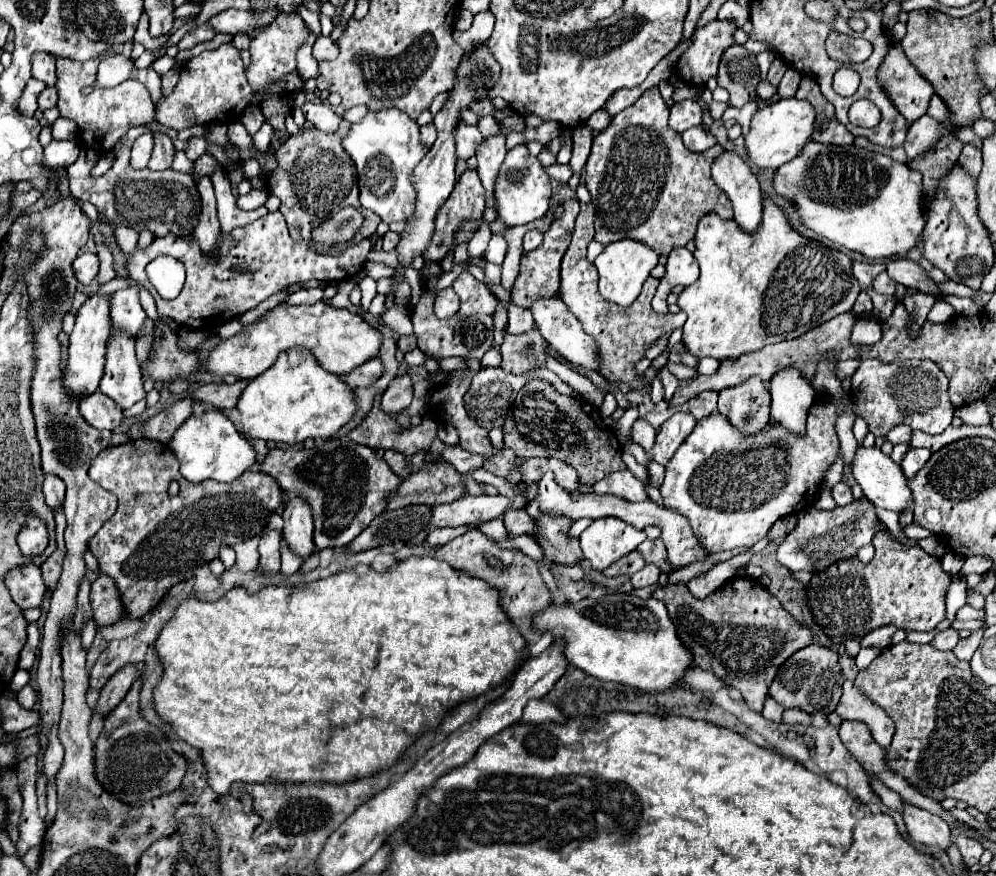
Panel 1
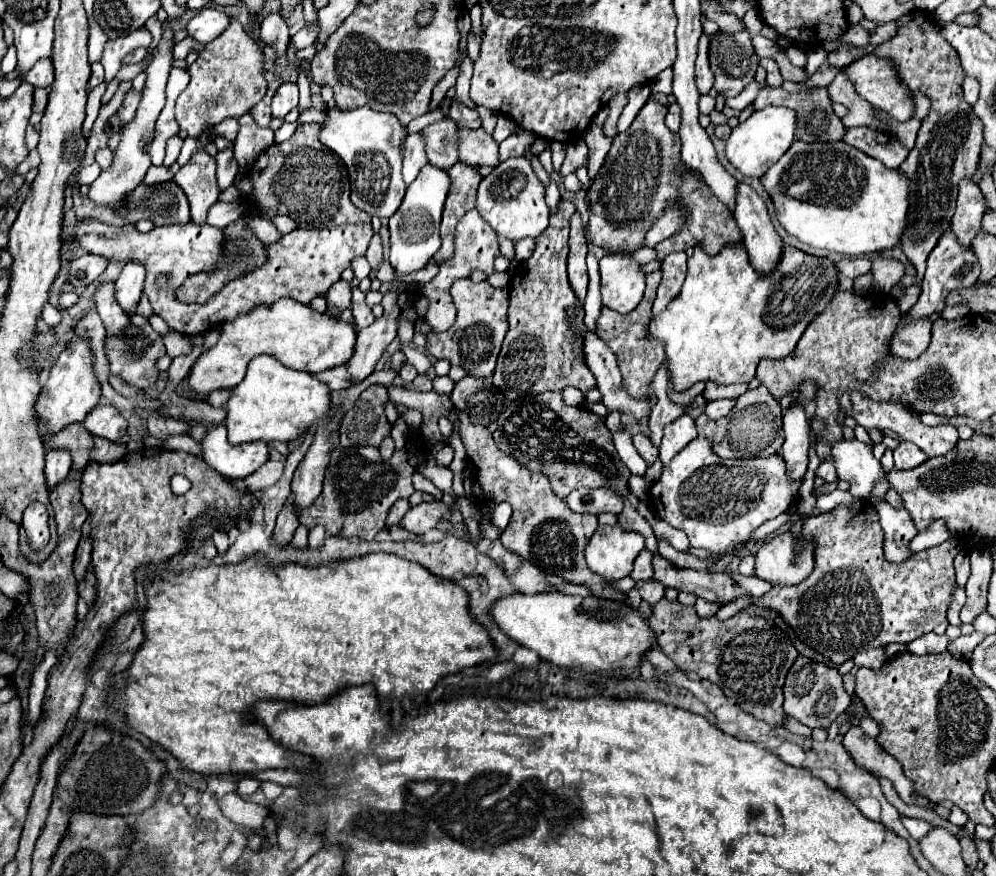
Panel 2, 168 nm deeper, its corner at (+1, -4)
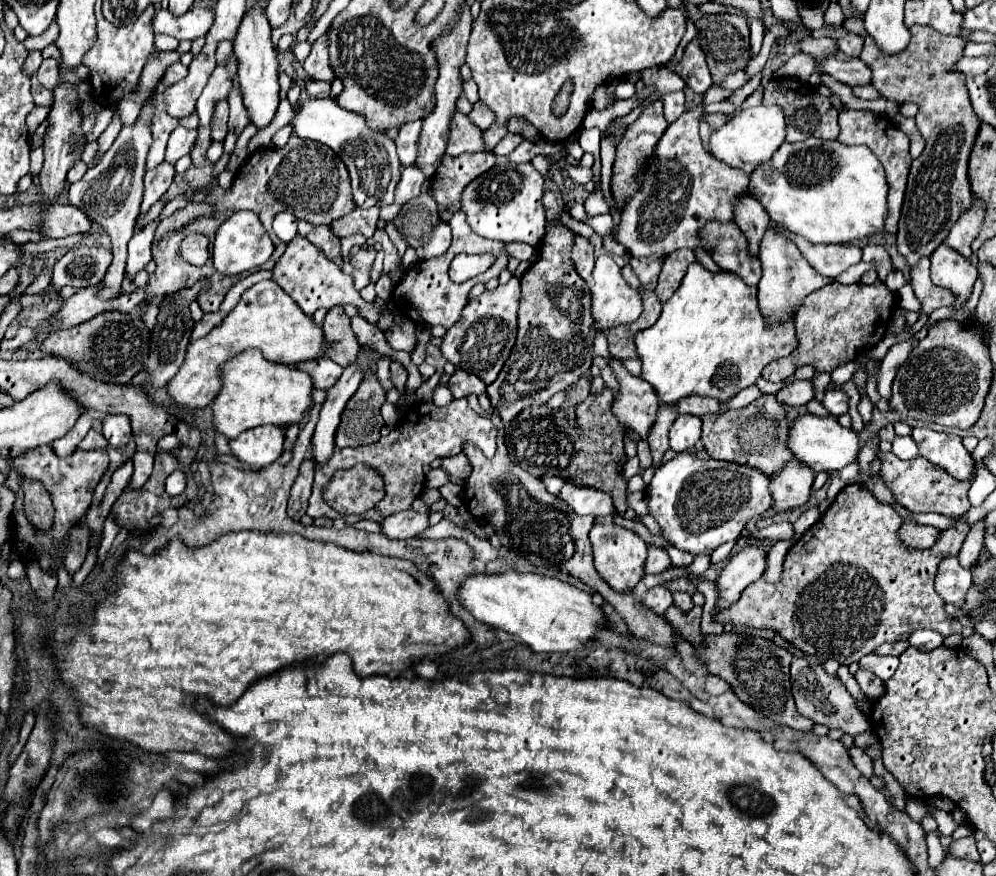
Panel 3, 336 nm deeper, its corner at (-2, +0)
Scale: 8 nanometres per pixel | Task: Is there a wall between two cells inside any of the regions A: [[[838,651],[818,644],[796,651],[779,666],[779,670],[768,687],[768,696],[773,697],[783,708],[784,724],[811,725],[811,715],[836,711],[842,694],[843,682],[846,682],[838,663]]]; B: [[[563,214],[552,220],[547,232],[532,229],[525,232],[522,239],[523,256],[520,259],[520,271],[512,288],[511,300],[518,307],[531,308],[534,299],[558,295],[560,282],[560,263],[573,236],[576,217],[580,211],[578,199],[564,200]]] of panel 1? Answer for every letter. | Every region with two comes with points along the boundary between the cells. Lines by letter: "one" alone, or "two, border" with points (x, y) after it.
A: two, border (784, 710), (796, 706), (810, 715)
B: two, border (544, 232), (541, 242), (534, 248), (524, 252)

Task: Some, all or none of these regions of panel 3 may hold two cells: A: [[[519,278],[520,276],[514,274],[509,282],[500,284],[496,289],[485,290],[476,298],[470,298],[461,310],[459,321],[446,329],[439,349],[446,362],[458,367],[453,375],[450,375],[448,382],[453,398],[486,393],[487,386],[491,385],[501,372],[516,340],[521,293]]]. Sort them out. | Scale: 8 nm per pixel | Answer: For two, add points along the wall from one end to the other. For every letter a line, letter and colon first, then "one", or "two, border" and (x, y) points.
A: two, border (458, 369), (462, 368), (476, 374), (487, 385)

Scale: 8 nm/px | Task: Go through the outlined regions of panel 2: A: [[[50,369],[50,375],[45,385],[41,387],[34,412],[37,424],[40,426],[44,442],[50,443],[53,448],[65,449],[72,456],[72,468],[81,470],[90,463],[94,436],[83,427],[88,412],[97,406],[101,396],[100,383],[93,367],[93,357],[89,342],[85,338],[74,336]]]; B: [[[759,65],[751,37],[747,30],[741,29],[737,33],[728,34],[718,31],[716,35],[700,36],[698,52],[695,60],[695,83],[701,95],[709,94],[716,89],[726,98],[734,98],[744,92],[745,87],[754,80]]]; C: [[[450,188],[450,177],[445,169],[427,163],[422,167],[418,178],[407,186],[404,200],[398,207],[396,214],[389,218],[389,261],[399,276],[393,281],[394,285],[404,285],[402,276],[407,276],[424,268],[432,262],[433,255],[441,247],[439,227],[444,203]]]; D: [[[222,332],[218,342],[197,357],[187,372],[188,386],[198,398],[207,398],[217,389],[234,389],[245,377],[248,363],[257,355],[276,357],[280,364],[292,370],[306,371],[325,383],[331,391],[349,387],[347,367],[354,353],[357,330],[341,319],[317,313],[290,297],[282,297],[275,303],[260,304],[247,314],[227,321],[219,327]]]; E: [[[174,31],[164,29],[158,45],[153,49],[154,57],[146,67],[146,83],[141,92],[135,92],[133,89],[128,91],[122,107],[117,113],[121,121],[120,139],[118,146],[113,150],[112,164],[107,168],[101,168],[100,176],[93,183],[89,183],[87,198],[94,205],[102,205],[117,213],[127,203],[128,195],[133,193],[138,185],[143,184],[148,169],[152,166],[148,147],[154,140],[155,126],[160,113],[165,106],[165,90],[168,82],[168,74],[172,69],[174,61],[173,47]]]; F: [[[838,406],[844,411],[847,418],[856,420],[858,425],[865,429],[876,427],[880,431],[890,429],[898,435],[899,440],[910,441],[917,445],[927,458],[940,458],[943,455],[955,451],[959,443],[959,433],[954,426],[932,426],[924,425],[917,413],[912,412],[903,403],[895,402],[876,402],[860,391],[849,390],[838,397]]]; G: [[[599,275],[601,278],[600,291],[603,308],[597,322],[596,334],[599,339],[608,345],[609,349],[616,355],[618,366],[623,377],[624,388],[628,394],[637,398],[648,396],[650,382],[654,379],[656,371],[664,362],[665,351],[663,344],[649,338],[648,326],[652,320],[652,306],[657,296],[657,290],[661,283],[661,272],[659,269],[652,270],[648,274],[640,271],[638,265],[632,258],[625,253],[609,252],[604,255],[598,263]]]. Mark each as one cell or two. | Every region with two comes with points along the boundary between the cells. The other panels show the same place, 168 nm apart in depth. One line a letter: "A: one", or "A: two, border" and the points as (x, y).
A: two, border (82, 424), (73, 422), (53, 434), (45, 434), (43, 436)
B: two, border (709, 36), (707, 59), (713, 75), (713, 88)
C: one
D: two, border (344, 365), (340, 364), (313, 374)
E: two, border (141, 92), (133, 117), (121, 124)
F: one
G: two, border (646, 274), (642, 298), (627, 314), (620, 314), (611, 308), (603, 307)

